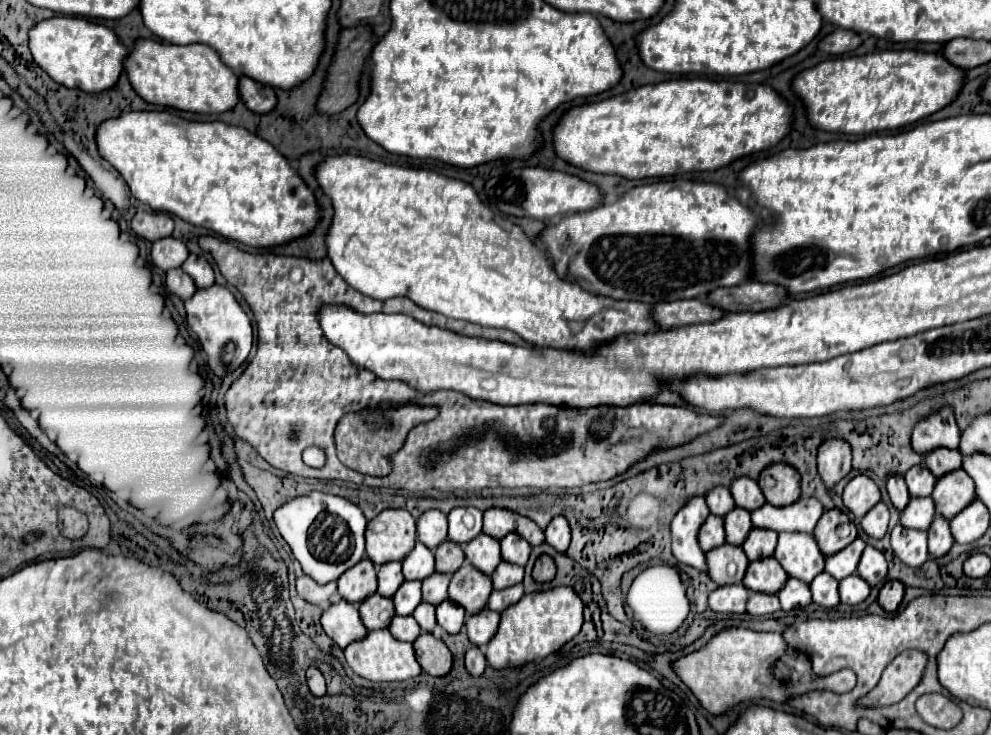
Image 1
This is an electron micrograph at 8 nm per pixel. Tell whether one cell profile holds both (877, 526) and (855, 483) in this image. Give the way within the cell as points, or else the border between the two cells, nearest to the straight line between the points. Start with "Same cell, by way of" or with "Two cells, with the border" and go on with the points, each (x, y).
Two cells, with the border (858, 522), (868, 512), (870, 512), (870, 510), (874, 508), (876, 504), (879, 504), (882, 501)

